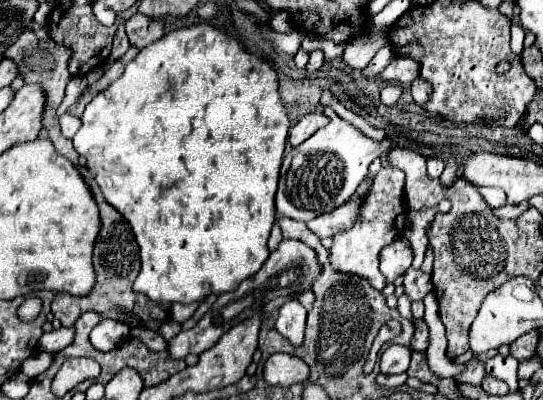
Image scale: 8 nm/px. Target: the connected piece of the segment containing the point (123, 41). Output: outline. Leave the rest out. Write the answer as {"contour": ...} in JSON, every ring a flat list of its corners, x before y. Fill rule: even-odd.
{"contour":[[123,22,120,24,118,31,113,39,111,55,115,58,115,60,118,60,118,58,126,53,129,47,130,43,125,32,125,22]]}

